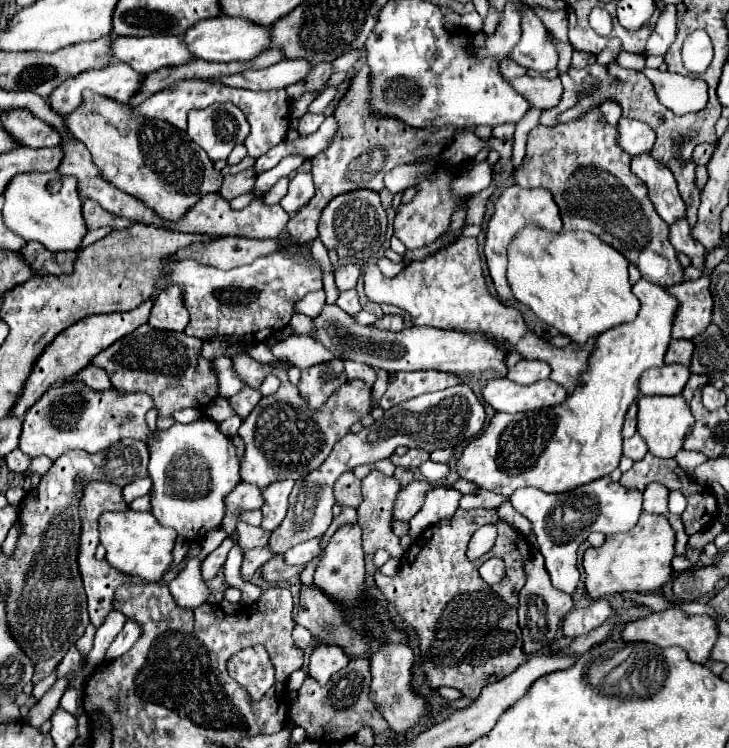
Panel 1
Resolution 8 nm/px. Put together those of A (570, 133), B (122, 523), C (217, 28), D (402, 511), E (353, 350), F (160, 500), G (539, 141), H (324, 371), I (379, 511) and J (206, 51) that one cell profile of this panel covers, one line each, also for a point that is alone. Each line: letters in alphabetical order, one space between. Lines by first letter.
A G
B
C J
D
E
F
H
I

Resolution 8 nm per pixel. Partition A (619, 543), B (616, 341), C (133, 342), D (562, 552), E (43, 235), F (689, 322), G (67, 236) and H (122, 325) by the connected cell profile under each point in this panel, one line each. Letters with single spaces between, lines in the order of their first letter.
A
B
C
D
E G
F
H

